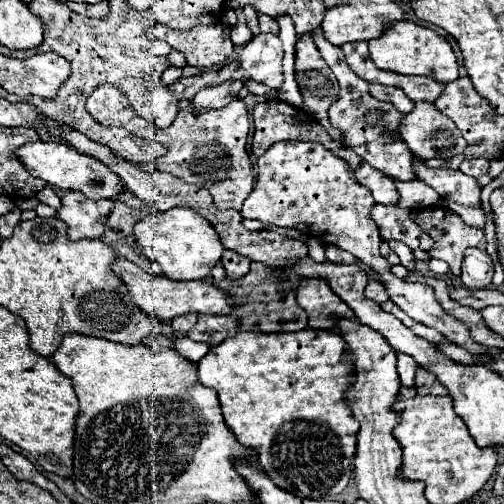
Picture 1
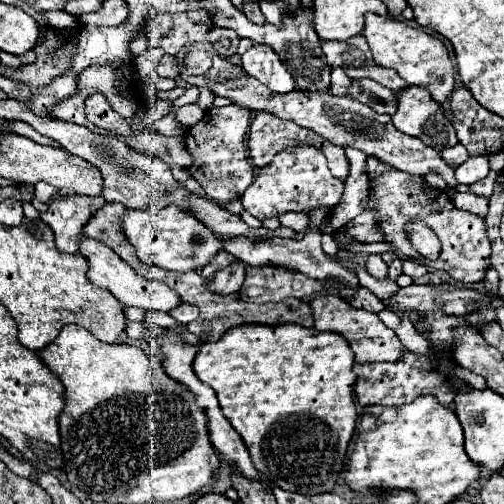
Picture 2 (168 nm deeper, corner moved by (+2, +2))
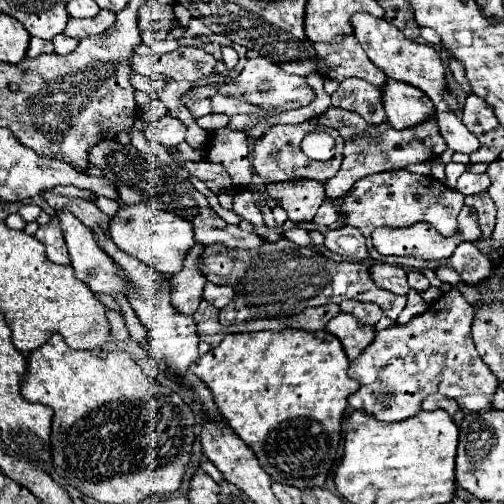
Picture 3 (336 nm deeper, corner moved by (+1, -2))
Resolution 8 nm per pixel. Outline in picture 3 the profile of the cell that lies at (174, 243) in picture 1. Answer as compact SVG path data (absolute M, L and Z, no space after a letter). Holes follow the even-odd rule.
M149 205L121 207L111 221L109 237L121 251L151 265L163 275L175 275L183 267L183 259L189 249L195 245L193 225L189 221L175 217L175 213L153 209Z

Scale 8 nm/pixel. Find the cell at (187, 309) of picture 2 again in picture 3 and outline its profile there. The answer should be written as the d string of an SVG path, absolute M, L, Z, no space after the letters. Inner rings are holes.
M197 243L195 249L191 249L191 253L187 253L183 269L171 277L171 281L173 281L171 303L179 313L183 313L187 317L195 315L199 301L201 301L203 285L207 283L207 279L203 277L201 269L199 269L201 251L203 251L203 245Z

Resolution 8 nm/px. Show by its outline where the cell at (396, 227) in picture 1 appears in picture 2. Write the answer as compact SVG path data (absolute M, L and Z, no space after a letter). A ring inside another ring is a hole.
M362 211L356 219L346 223L346 233L350 233L358 243L382 241L382 233L374 221L374 211Z

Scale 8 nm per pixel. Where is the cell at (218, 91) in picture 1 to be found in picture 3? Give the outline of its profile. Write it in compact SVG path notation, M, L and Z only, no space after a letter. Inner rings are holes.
M165 115L163 119L155 121L145 129L145 135L149 141L161 143L165 147L175 147L181 141L185 141L185 133L187 133L187 125L183 125L177 117L171 117L171 115Z

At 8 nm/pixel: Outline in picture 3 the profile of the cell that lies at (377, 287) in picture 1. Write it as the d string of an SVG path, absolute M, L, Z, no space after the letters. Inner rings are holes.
M341 301L339 307L341 311L353 313L355 317L359 317L359 321L365 325L375 325L383 317L383 311L377 305L363 303L363 301Z

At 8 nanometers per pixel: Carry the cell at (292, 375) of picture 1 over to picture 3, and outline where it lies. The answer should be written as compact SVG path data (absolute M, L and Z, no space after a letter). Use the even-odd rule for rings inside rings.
M299 329L229 333L219 347L189 365L189 371L211 389L227 425L253 449L259 465L271 479L297 489L325 487L327 477L335 467L347 397L359 389L359 383L347 375L347 369L349 359L335 335Z

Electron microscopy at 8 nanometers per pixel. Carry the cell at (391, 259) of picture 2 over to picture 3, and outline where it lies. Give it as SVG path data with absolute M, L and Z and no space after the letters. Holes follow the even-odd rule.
M375 263L371 267L371 279L375 281L375 285L379 285L379 287L391 291L391 293L397 293L397 295L405 295L409 291L407 273L399 265Z

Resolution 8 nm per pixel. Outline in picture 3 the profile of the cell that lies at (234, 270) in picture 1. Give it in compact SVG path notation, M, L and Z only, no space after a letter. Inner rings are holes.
M211 281L205 283L203 289L203 299L207 299L211 305L215 305L217 309L223 309L225 305L229 305L229 301L235 297L235 291L229 285L215 285Z

